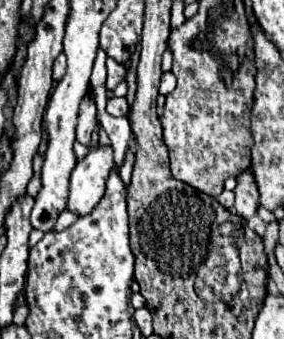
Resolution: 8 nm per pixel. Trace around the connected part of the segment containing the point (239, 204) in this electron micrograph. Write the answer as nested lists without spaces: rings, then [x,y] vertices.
[[[246,169],[244,173],[238,173],[236,175],[236,189],[234,189],[234,195],[236,195],[236,211],[238,211],[238,217],[242,219],[250,219],[252,215],[256,215],[258,211],[258,205],[260,205],[260,193],[258,193],[258,185],[254,181],[254,173],[252,169]]]

